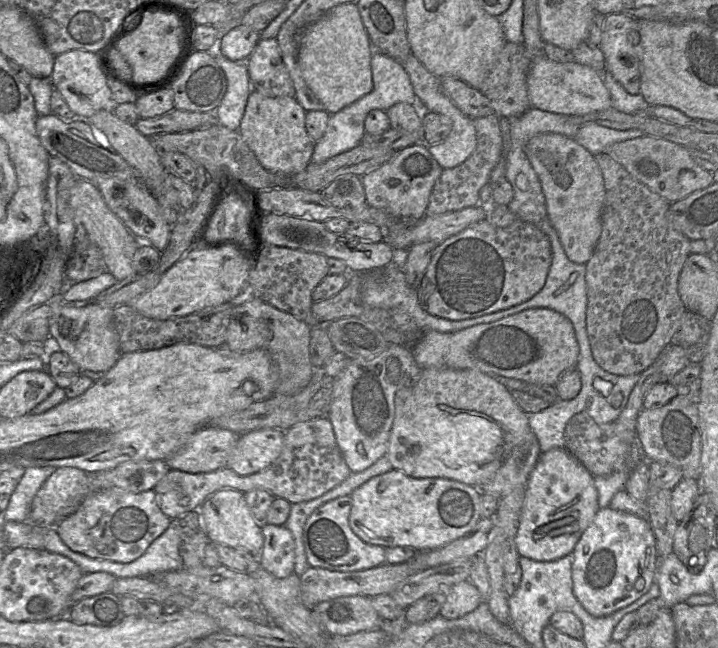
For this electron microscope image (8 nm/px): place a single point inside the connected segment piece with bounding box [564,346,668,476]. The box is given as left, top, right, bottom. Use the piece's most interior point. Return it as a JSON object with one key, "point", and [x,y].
{"point":[602,448]}

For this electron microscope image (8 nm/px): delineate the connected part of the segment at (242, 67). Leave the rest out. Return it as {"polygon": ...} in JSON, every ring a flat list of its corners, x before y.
{"polygon":[[216,49,208,52,212,52,227,79,225,95,214,111,216,122,230,130,238,131,252,90,246,62,232,61]]}

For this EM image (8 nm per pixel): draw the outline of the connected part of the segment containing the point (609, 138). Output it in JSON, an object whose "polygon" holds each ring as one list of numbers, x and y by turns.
{"polygon":[[589,122,579,128,573,139,596,156,606,152,606,149,616,142,638,138,643,135,645,133,638,129,617,130,595,122]]}

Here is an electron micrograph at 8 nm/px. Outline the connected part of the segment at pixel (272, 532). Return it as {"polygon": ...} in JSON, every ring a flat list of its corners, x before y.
{"polygon":[[263,524,264,544,258,556,260,566,274,577,284,579,294,573,295,541,283,525]]}

